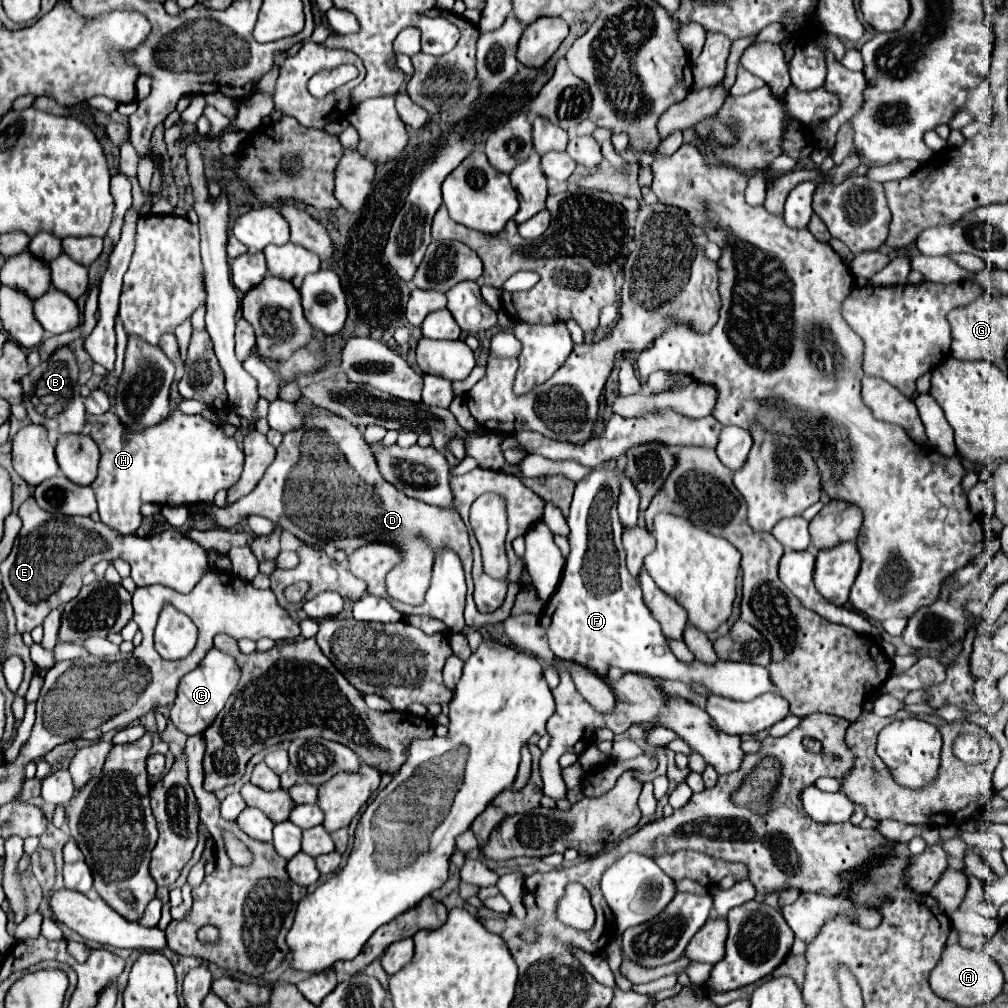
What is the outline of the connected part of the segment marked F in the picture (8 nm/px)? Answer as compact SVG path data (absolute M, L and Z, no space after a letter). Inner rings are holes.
M606 460L606 464L592 470L576 484L570 516L566 518L570 526L570 556L558 590L546 602L540 618L548 632L552 652L576 664L590 666L600 676L606 676L608 668L614 666L624 672L680 680L684 684L702 684L710 694L732 700L752 700L760 694L774 692L770 672L764 666L730 660L718 660L716 664L694 660L686 664L672 654L658 620L652 618L642 600L638 580L626 570L622 526L616 512L620 496L616 468L616 460Z

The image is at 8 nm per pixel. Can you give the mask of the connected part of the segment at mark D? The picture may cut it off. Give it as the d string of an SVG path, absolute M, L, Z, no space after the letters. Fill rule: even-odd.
M318 408L318 412L314 412L314 416L306 420L302 430L284 434L276 460L248 496L240 498L230 508L212 506L206 510L206 514L224 528L236 526L242 518L252 514L264 516L268 520L274 520L276 524L280 524L280 528L292 532L306 544L326 546L328 542L332 542L346 554L370 542L394 544L394 548L402 552L402 562L386 574L386 590L392 598L412 606L422 604L424 594L430 586L434 552L438 548L450 548L460 556L466 572L468 596L464 619L466 626L472 628L504 622L510 616L514 598L521 589L519 584L510 582L504 604L492 614L480 614L472 600L474 586L470 576L470 544L460 514L450 508L434 508L398 492L380 476L376 460L370 454L358 426L322 408ZM310 430L326 430L328 436L306 436Z

